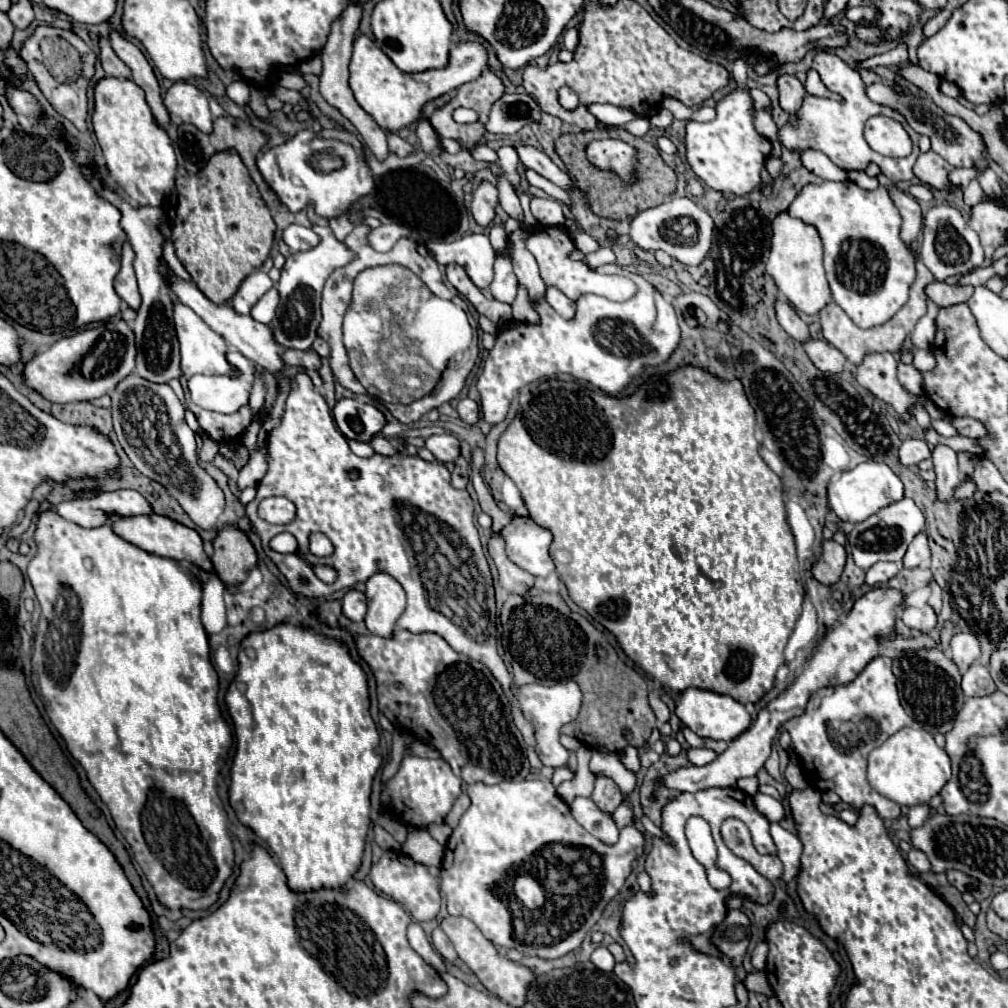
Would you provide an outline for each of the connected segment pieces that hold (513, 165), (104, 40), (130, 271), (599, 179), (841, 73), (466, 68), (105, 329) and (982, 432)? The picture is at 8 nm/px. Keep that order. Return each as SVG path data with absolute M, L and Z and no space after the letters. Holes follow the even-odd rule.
M502 145L496 153L498 153L498 163L500 163L500 167L504 169L508 181L510 181L514 187L518 187L518 183L520 183L520 173L518 173L520 159L518 159L518 155L516 155L516 149L514 149L512 145Z
M100 37L100 63L102 63L106 75L130 79L130 67L126 67L126 63L122 63L118 59L118 55L114 55L114 49L110 47L108 37Z
M124 243L122 251L122 267L114 279L114 289L122 301L126 301L134 311L138 311L141 305L141 296L136 285L136 273L134 273L134 251L130 243Z
M598 127L596 131L566 133L566 135L562 135L562 137L558 137L558 139L554 141L554 147L556 147L556 153L560 155L560 159L564 161L566 169L570 171L570 177L576 179L578 189L586 193L588 207L590 207L592 213L598 215L598 217L622 221L622 219L634 217L638 211L656 207L658 203L664 203L666 199L670 199L670 197L676 193L676 185L678 185L676 171L660 157L658 147L652 145L652 143L648 143L648 141L644 141L642 137L634 137L632 133L628 133L628 131L622 129L622 127ZM592 139L620 139L620 141L626 141L628 145L632 145L632 147L638 149L640 167L636 169L636 175L638 175L636 185L632 185L632 187L622 187L622 181L620 181L616 175L592 167L592 163L590 163L590 161L586 159L586 155L584 155L584 149L586 149L586 145L588 145Z
M820 51L820 53L816 53L812 67L820 73L824 85L826 85L830 91L838 93L838 95L842 97L842 101L830 101L830 99L820 99L820 97L808 95L808 97L804 99L802 109L798 111L798 119L792 117L792 119L778 131L778 139L782 141L782 145L788 147L788 149L792 149L792 151L802 151L802 149L800 149L800 119L802 119L802 121L806 121L806 147L812 147L812 149L818 149L818 151L826 153L826 155L832 159L832 163L838 165L840 169L846 169L846 171L852 171L852 169L866 169L870 163L876 163L876 165L882 169L882 173L884 173L892 183L910 181L910 179L914 177L912 167L914 167L914 163L916 163L916 159L918 159L918 155L920 155L920 149L918 149L918 137L920 137L920 135L906 123L906 119L904 119L900 113L892 111L892 109L888 109L888 107L882 107L882 105L872 103L872 101L866 97L866 93L864 93L864 83L862 83L862 79L860 79L860 73L858 73L854 67L846 65L846 63L844 63L840 57L836 57L834 53L830 53L830 51ZM874 115L886 115L886 117L898 121L900 125L904 125L906 133L910 135L910 139L912 139L912 143L914 143L914 149L912 149L912 153L910 153L909 156L903 159L884 157L884 155L880 155L880 153L876 153L876 151L872 151L872 149L868 147L868 143L866 143L864 137L862 137L862 129L864 129L864 123L866 123L870 117L874 117Z
M358 35L354 39L354 53L350 59L350 89L354 93L356 103L388 133L398 133L400 129L416 123L422 115L426 103L436 97L458 89L460 85L474 81L486 69L486 49L480 43L458 43L450 47L448 65L442 69L428 69L420 73L400 71L388 55L378 49L378 45L366 37Z
M106 321L98 327L84 329L50 345L44 353L34 355L22 369L26 387L40 393L52 403L92 401L114 389L134 369L134 335L126 321Z
M946 417L946 419L952 421L952 425L958 429L960 435L974 437L974 439L984 439L988 435L986 427L978 423L978 419L970 419L970 417Z

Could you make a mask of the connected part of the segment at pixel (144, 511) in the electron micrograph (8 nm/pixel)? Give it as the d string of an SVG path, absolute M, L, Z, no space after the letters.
M118 489L110 493L100 493L92 499L72 499L64 501L58 507L58 513L82 527L100 527L110 521L114 515L122 517L136 517L136 515L150 515L152 505L148 499L132 489Z

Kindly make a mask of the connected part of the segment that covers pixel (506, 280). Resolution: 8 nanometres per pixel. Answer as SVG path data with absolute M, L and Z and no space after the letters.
M510 249L506 257L498 257L494 263L494 281L490 285L490 293L494 295L494 299L511 305L516 296L516 275L512 271L512 263L510 263Z

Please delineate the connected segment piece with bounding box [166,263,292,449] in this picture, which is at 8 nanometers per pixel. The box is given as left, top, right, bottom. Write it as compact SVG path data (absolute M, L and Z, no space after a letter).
M166 263L166 271L170 271L170 275L174 275L174 283L170 283L170 291L174 291L174 297L176 297L178 301L182 301L184 305L188 305L198 317L202 317L218 335L224 337L224 341L226 341L228 345L232 345L232 347L238 349L242 355L246 355L252 363L256 363L258 367L262 367L264 371L268 371L268 373L272 373L272 375L276 377L278 387L280 387L280 394L269 414L268 420L262 423L262 428L258 434L258 449L264 447L267 443L268 433L273 428L280 425L285 410L285 402L288 393L290 393L290 387L292 387L292 379L286 377L286 373L284 373L284 369L286 369L286 363L284 363L284 359L282 359L284 349L278 347L278 343L274 343L274 335L270 335L270 327L268 327L268 325L250 319L250 315L238 315L238 313L236 313L232 307L228 307L228 305L216 305L216 303L212 303L210 299L206 299L206 297L202 295L202 291L200 291L192 281L180 279L180 277L168 267L168 263Z

